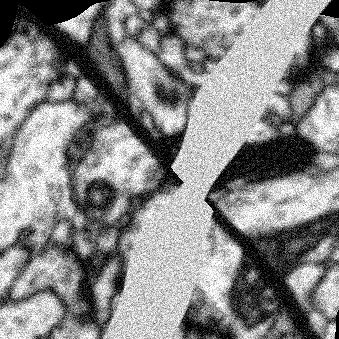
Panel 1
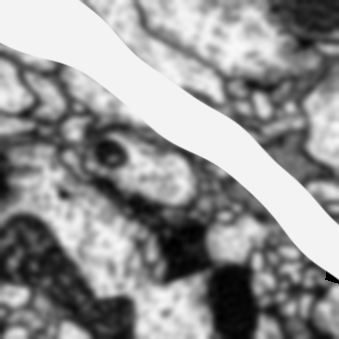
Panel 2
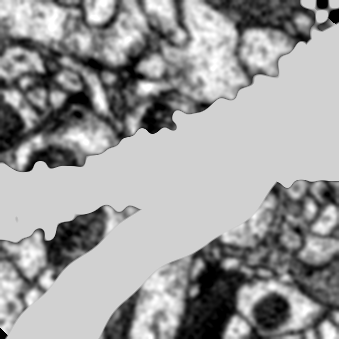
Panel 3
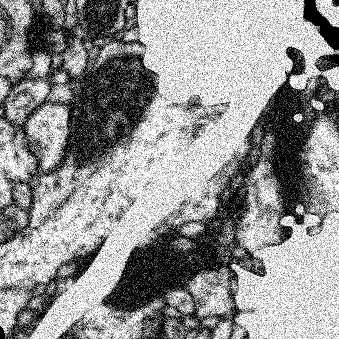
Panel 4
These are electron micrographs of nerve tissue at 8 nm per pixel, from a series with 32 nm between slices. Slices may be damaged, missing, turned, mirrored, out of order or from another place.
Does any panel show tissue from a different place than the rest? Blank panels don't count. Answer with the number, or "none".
none

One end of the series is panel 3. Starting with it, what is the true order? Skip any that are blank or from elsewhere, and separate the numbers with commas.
3, 1, 2, 4

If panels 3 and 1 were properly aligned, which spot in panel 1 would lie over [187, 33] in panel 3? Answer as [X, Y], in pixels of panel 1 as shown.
[19, 229]

